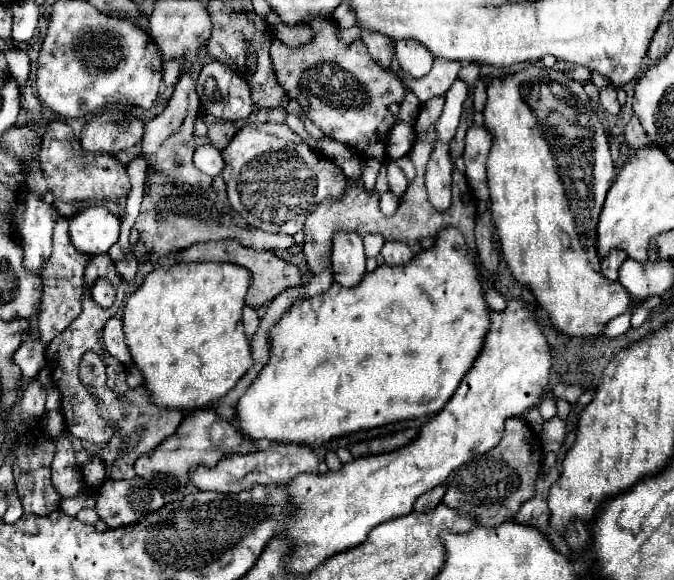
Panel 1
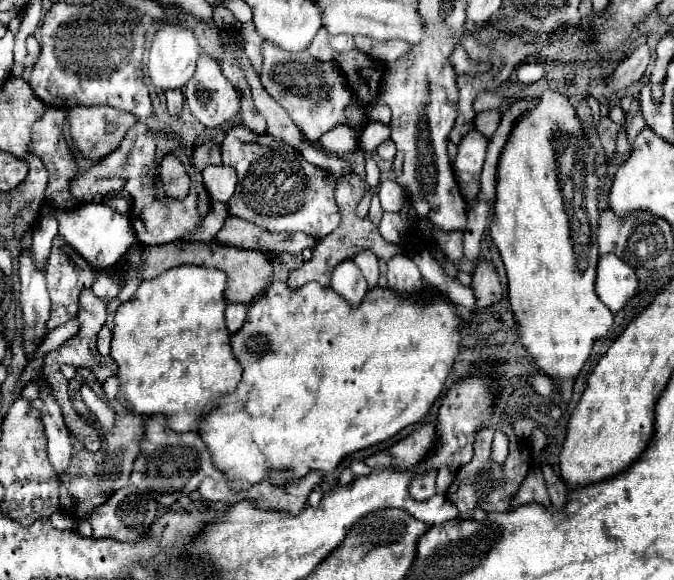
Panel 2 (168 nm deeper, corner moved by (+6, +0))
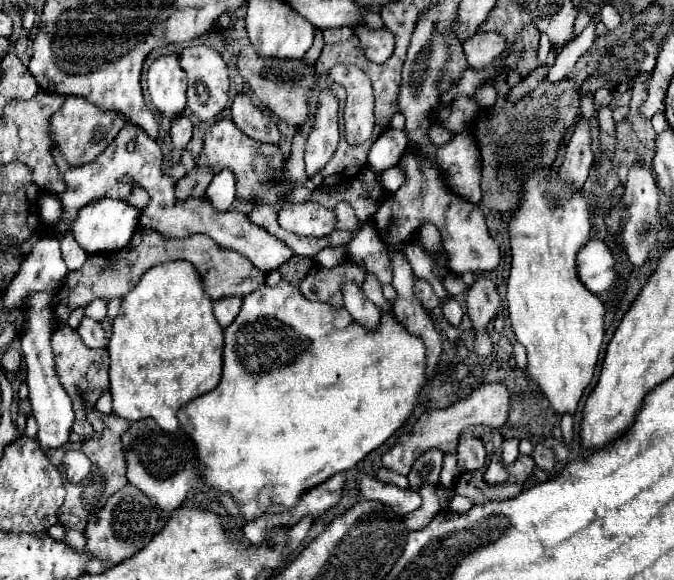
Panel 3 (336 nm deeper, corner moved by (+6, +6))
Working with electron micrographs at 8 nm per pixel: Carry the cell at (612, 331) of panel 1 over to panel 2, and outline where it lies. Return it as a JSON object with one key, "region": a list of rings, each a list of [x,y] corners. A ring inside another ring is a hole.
{"region":[[[603,254],[597,264],[597,278],[595,278],[595,292],[599,300],[617,314],[637,292],[637,276],[633,268],[621,262],[615,254]]]}

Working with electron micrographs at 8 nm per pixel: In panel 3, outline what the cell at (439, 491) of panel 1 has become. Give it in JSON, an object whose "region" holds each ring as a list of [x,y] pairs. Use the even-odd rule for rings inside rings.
{"region":[[[433,450],[433,452],[425,452],[423,456],[419,456],[411,472],[407,474],[411,490],[421,488],[423,484],[437,484],[441,466],[443,466],[443,452]]]}

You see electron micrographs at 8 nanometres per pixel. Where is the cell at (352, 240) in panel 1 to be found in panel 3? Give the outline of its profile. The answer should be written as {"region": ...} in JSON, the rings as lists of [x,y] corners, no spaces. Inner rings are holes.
{"region":[[[349,280],[349,282],[343,284],[341,290],[343,290],[343,304],[345,304],[345,308],[349,310],[349,314],[359,324],[369,326],[369,328],[379,324],[381,312],[379,312],[379,308],[371,300],[367,300],[367,296],[365,296],[365,292],[363,292],[363,288],[359,284]]]}

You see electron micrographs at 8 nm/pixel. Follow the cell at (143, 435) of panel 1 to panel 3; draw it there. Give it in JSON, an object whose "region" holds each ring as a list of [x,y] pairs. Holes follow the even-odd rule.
{"region":[[[89,406],[85,410],[87,414],[87,420],[93,424],[95,428],[95,434],[91,440],[85,440],[81,444],[65,444],[63,448],[55,448],[55,450],[47,450],[47,456],[49,460],[63,472],[63,456],[67,450],[81,450],[83,454],[89,456],[91,460],[91,472],[87,474],[85,480],[81,480],[79,484],[71,484],[67,482],[67,496],[65,496],[65,502],[63,506],[59,508],[59,522],[65,526],[65,528],[77,528],[77,530],[83,530],[85,524],[87,524],[87,518],[105,504],[105,500],[121,490],[125,484],[127,484],[127,462],[125,462],[125,450],[121,446],[121,436],[125,434],[125,430],[129,428],[129,420],[121,418],[121,416],[115,416],[113,412],[111,414],[103,414],[99,412],[95,406]]]}

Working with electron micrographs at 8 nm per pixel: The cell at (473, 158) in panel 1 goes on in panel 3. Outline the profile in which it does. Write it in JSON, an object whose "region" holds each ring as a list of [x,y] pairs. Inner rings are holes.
{"region":[[[469,132],[455,134],[445,146],[437,146],[437,166],[443,168],[449,188],[471,202],[481,202],[481,154]]]}

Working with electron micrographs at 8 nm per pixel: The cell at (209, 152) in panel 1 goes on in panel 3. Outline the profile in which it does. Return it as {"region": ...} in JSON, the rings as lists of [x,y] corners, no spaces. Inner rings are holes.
{"region":[[[223,168],[221,172],[217,172],[205,192],[205,198],[209,200],[209,204],[219,210],[219,212],[227,212],[235,200],[235,176],[229,168]]]}

